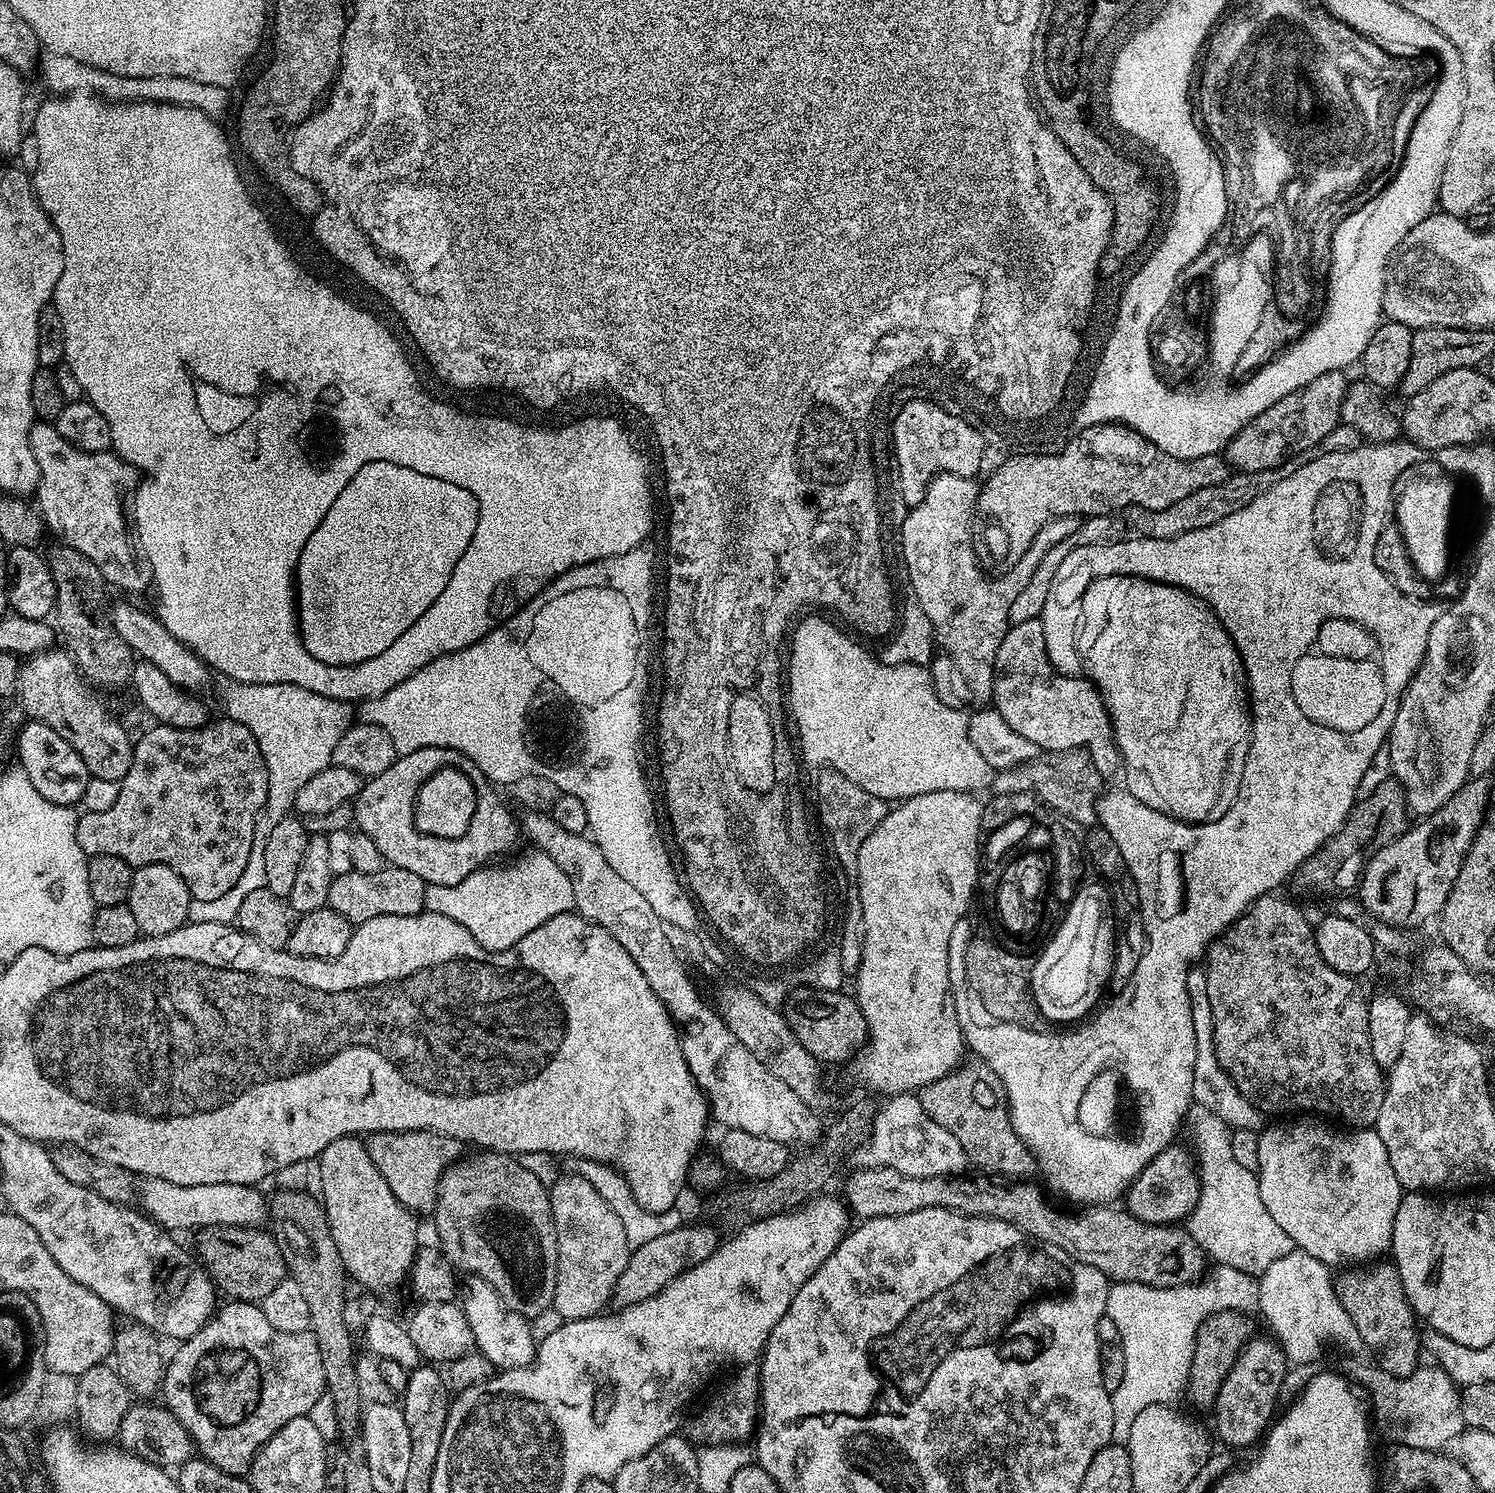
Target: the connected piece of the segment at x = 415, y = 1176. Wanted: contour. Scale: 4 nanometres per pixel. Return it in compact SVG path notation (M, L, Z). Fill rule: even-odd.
M373 1132L366 1143L374 1166L378 1166L378 1174L386 1178L386 1184L394 1190L398 1202L414 1214L435 1213L440 1180L444 1172L461 1159L461 1141L444 1136L441 1132Z

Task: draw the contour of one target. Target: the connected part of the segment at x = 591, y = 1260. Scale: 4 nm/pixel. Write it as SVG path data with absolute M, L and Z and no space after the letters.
M575 1174L564 1176L556 1185L551 1185L550 1195L552 1197L552 1217L556 1227L556 1241L558 1242L558 1274L556 1281L552 1284L551 1307L556 1308L561 1321L581 1320L591 1316L601 1315L604 1307L609 1307L612 1292L616 1289L618 1278L622 1270L626 1270L630 1245L626 1238L626 1226L622 1226L622 1218L610 1210L606 1198L586 1182L586 1178Z

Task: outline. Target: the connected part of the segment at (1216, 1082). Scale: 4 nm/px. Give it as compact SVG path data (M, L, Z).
M1193 966L1186 974L1186 994L1190 998L1190 1018L1194 1021L1194 1038L1196 1039L1196 1054L1194 1056L1194 1086L1192 1099L1197 1104L1206 1106L1210 1114L1218 1114L1228 1127L1245 1128L1256 1132L1261 1127L1262 1113L1253 1106L1245 1096L1234 1086L1234 1082L1222 1070L1214 1050L1214 1014L1210 1014L1213 989L1206 982L1203 967Z

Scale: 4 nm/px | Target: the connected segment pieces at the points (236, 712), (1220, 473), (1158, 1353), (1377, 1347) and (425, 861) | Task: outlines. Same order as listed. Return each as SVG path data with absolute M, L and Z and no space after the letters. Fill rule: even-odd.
M227 681L222 688L225 717L246 725L262 751L267 768L267 800L255 820L254 842L242 878L222 898L214 902L193 900L188 907L191 923L218 922L232 924L242 906L242 898L264 884L266 878L266 847L271 833L279 822L291 815L298 790L324 768L331 765L333 752L342 734L350 728L356 716L355 707L347 700L332 699L326 695L288 683L238 683Z
M1095 424L1093 428L1087 428L1084 432L1080 432L1073 437L1073 439L1069 441L1067 447L1062 451L1055 452L1049 456L1012 454L1007 458L1009 460L1006 461L985 484L982 484L976 498L976 506L972 509L972 548L976 552L976 563L988 574L1003 574L1009 572L1022 558L1022 554L1026 554L1026 550L1034 542L1038 530L1042 530L1042 526L1046 526L1046 522L1050 522L1054 518L1058 518L1059 516L1108 518L1113 514L1119 513L1116 512L1119 508L1128 508L1131 504L1136 508L1145 508L1149 514L1155 514L1162 510L1166 510L1170 506L1174 506L1174 502L1178 502L1181 498L1186 498L1186 494L1194 494L1194 490L1206 490L1206 486L1218 486L1220 482L1226 482L1230 475L1230 465L1223 455L1217 454L1194 458L1193 460L1179 460L1170 454L1166 454L1162 450L1158 450L1158 446L1154 446L1154 442L1150 442L1142 434L1138 434L1132 428L1126 427L1125 424Z
M1219 1265L1212 1277L1201 1278L1190 1284L1179 1284L1173 1288L1155 1288L1145 1284L1113 1283L1106 1298L1107 1319L1114 1322L1120 1335L1120 1345L1124 1351L1124 1373L1122 1386L1112 1392L1114 1406L1113 1441L1127 1445L1130 1428L1134 1418L1148 1406L1155 1404L1171 1405L1179 1396L1185 1395L1188 1386L1188 1375L1196 1349L1196 1335L1200 1327L1215 1312L1255 1313L1259 1306L1259 1279L1246 1274L1242 1270L1234 1270L1234 1266Z
M1368 1262L1341 1271L1344 1273L1335 1277L1335 1288L1342 1306L1354 1322L1359 1343L1365 1344L1376 1355L1374 1364L1392 1377L1403 1378L1411 1374L1422 1360L1420 1332L1416 1328L1418 1317L1402 1290L1395 1263L1380 1263L1384 1262Z
M423 748L414 750L405 756L397 755L396 760L382 774L363 781L360 793L354 801L354 824L366 838L372 839L382 850L384 860L394 868L410 870L410 874L418 874L425 885L458 886L470 874L480 868L491 865L495 856L504 856L516 844L518 836L518 820L512 817L512 812L500 801L492 781L487 780L458 750L453 748ZM453 768L460 771L474 786L477 796L477 806L469 828L461 837L444 839L424 835L416 828L415 806L416 796L420 787L432 775L440 770Z

